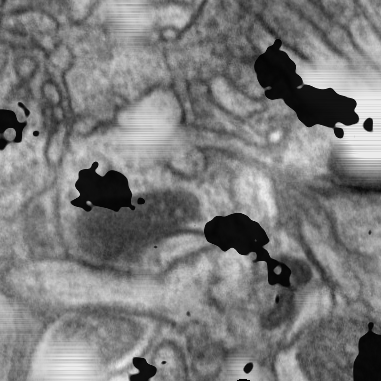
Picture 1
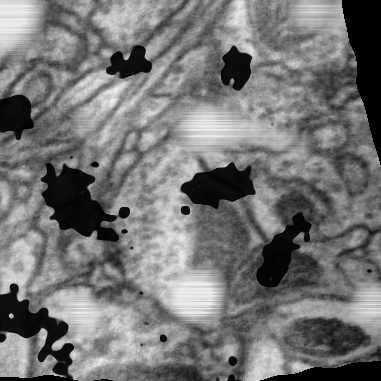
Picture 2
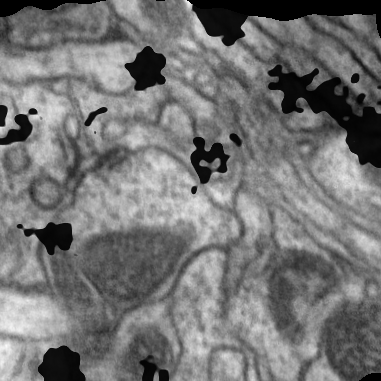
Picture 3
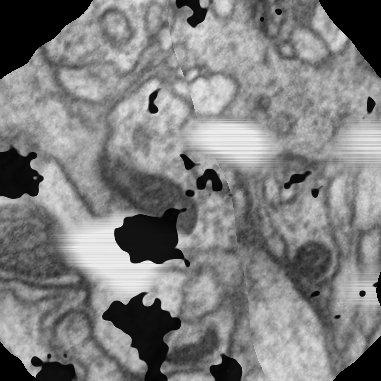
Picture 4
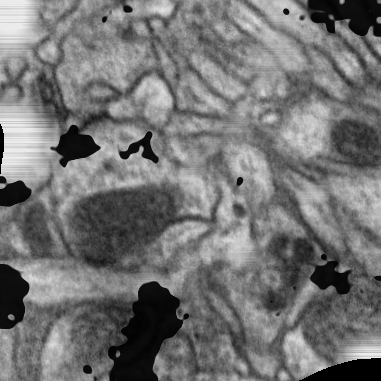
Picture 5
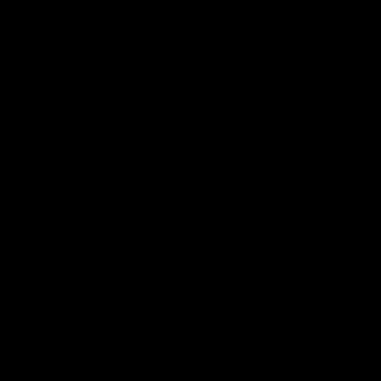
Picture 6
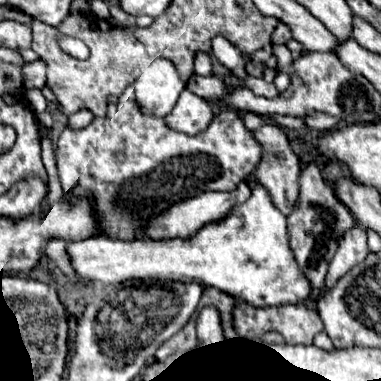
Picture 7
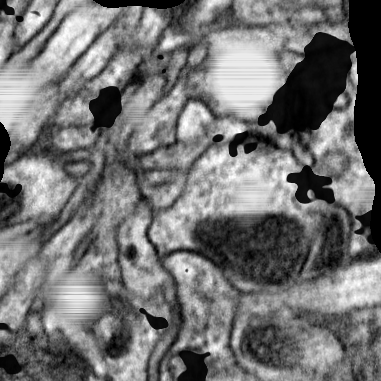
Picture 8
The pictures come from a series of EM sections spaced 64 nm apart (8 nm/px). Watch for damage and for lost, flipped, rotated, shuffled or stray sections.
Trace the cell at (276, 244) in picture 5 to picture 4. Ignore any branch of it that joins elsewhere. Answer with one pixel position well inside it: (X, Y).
(204, 346)

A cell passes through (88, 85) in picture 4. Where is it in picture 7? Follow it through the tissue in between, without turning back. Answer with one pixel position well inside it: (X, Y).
(24, 198)

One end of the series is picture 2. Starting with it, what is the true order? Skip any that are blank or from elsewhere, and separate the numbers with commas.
2, 3, 8, 5, 1, 7, 4

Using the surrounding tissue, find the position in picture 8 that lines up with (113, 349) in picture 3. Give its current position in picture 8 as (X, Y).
(297, 330)

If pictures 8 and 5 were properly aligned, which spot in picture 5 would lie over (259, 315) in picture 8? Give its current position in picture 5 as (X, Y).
(122, 294)

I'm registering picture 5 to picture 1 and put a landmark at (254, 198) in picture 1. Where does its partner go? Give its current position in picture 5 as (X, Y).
(251, 181)

